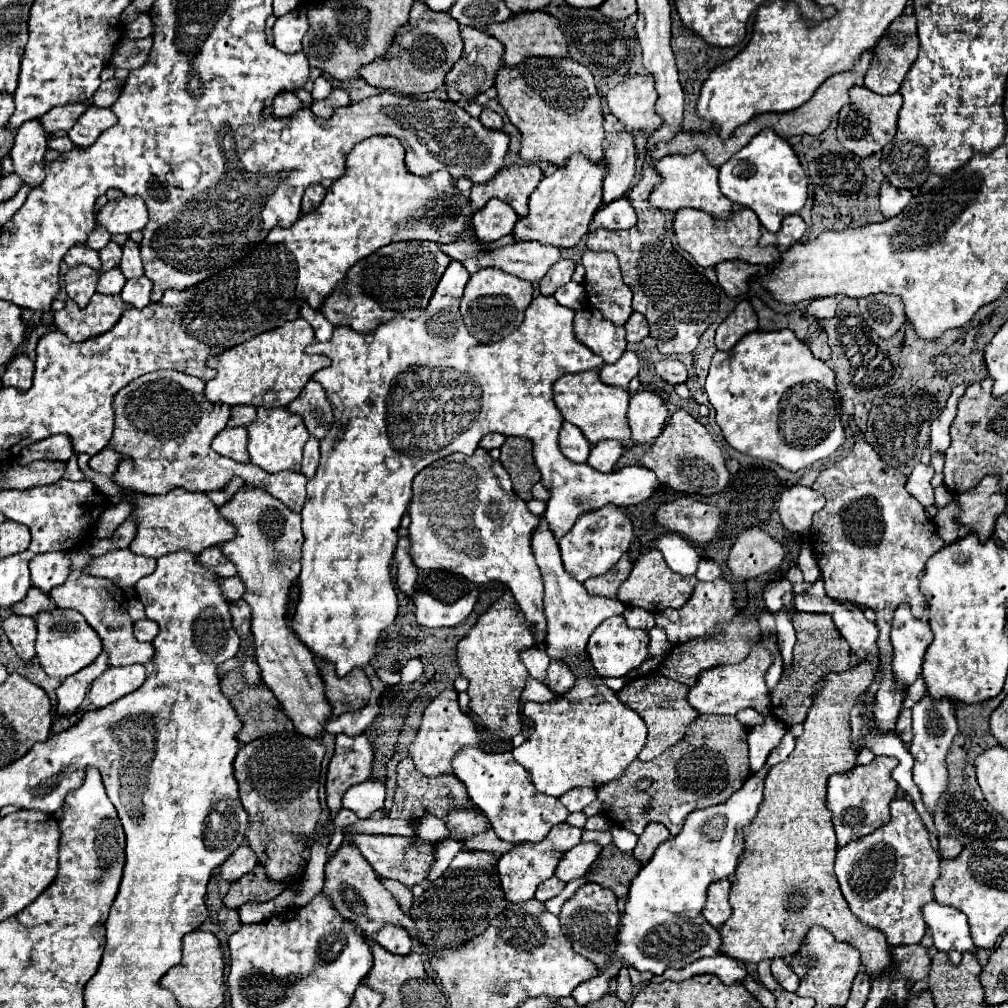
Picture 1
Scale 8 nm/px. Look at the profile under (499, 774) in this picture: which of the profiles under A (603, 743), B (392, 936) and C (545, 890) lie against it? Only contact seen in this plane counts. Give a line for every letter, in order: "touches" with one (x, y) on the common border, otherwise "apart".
A: touches (531, 778)
B: apart
C: apart

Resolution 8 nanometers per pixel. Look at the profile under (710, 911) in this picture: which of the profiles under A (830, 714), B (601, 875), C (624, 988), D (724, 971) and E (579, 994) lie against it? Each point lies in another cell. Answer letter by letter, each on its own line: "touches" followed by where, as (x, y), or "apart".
A: touches (729, 903)
B: apart
C: apart
D: apart
E: touches (705, 902)

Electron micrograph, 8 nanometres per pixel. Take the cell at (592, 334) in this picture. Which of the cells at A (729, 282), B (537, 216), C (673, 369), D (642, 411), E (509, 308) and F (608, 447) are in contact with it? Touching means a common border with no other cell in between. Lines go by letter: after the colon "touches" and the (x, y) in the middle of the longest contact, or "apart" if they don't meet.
A: apart
B: apart
C: apart
D: apart
E: apart
F: apart

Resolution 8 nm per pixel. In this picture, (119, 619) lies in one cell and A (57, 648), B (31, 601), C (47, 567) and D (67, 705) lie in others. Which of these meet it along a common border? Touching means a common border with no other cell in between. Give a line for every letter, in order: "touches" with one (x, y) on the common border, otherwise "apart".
A: touches (85, 621)
B: touches (51, 599)
C: touches (67, 574)
D: touches (108, 656)

